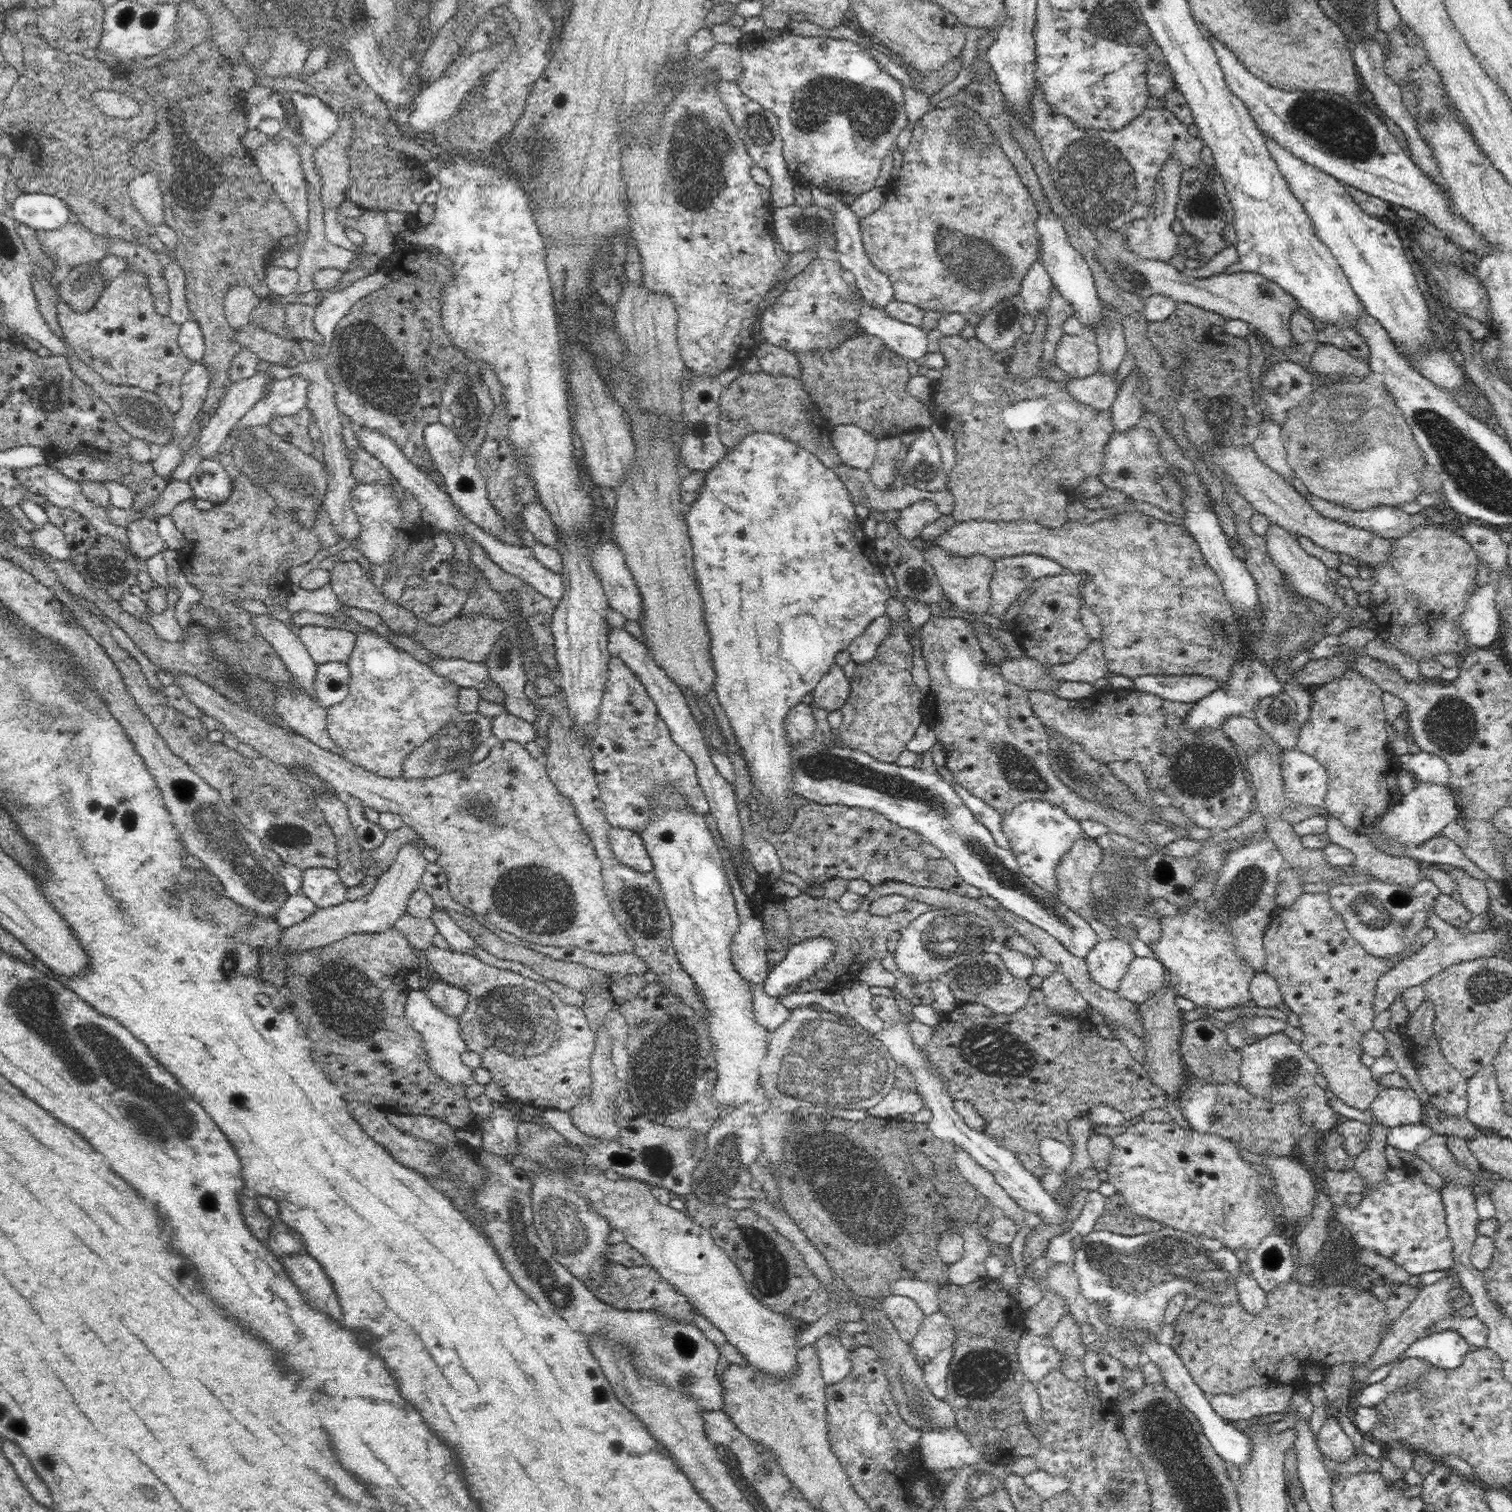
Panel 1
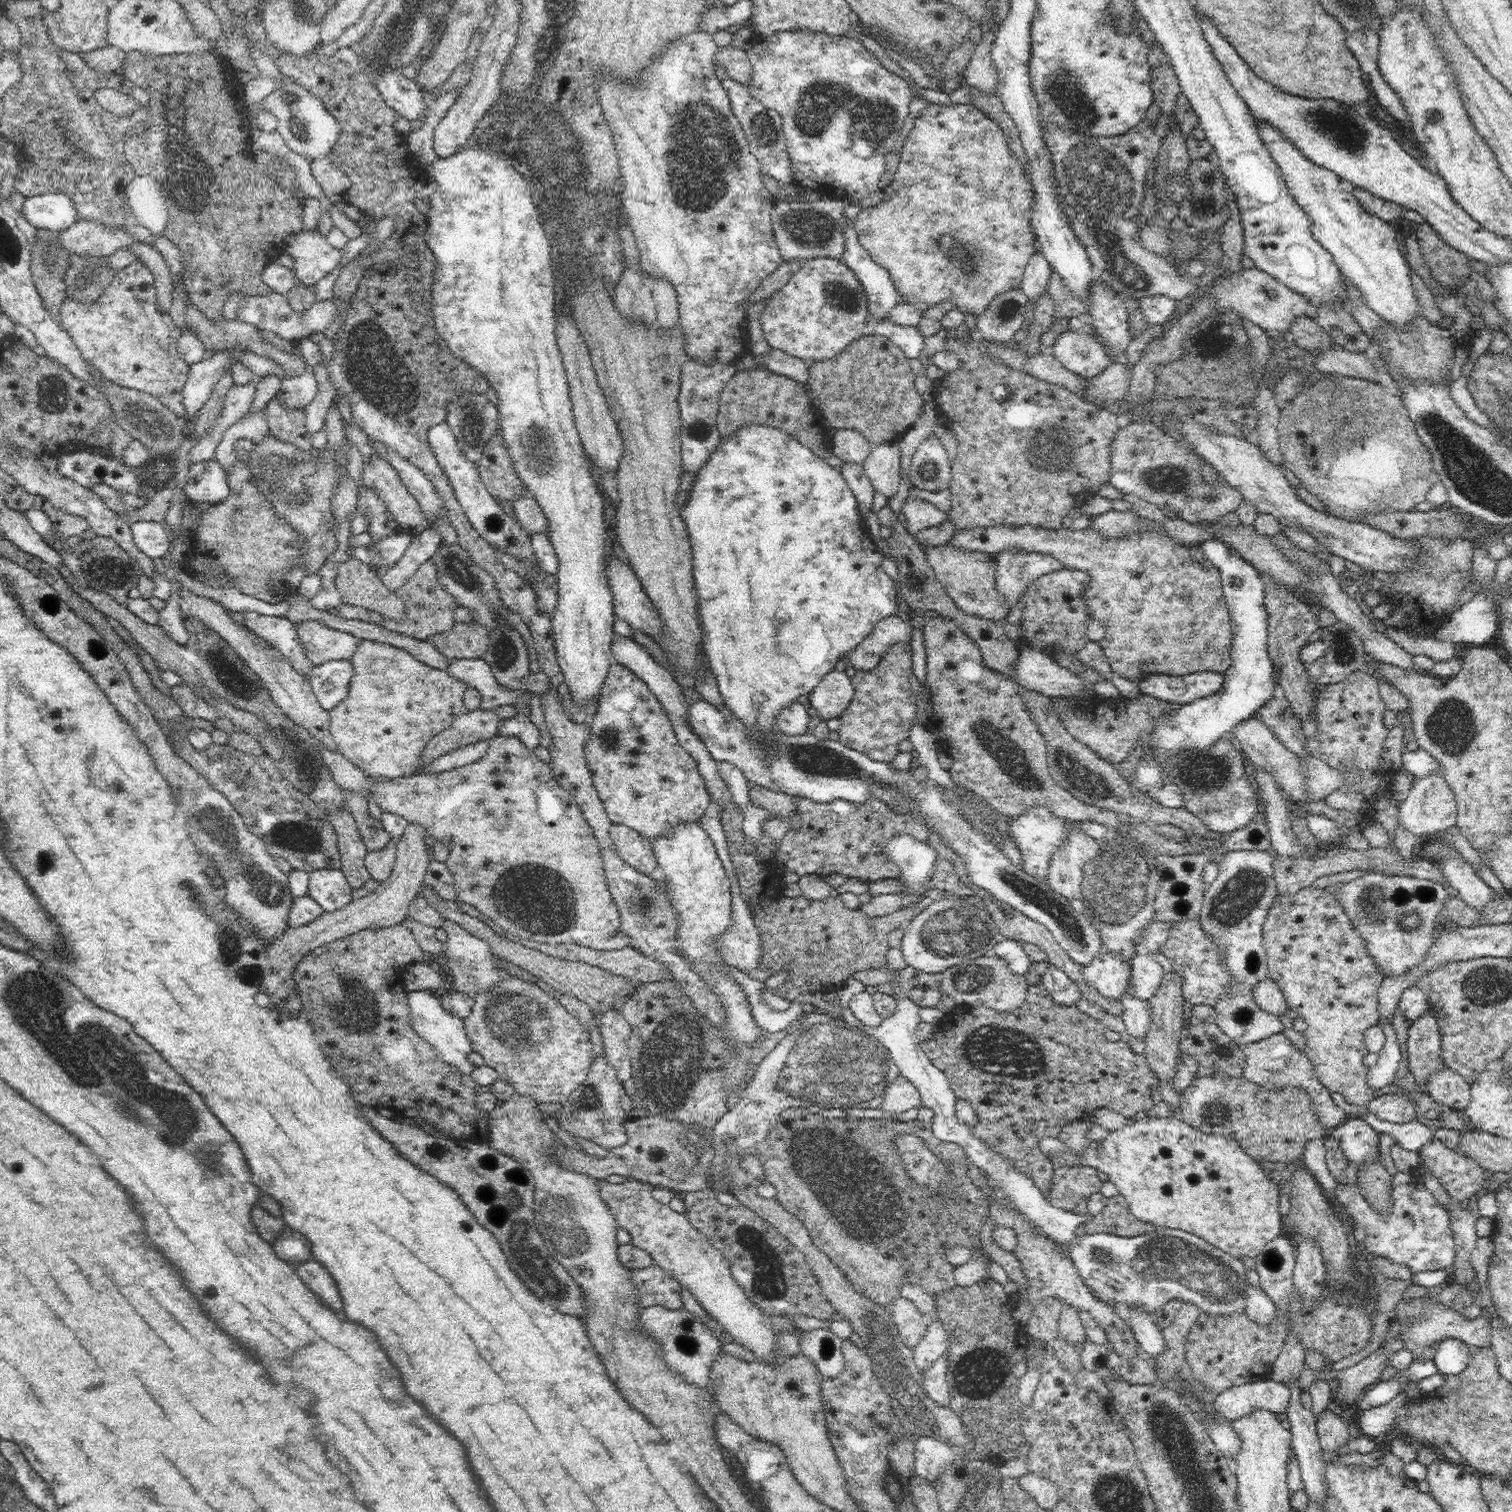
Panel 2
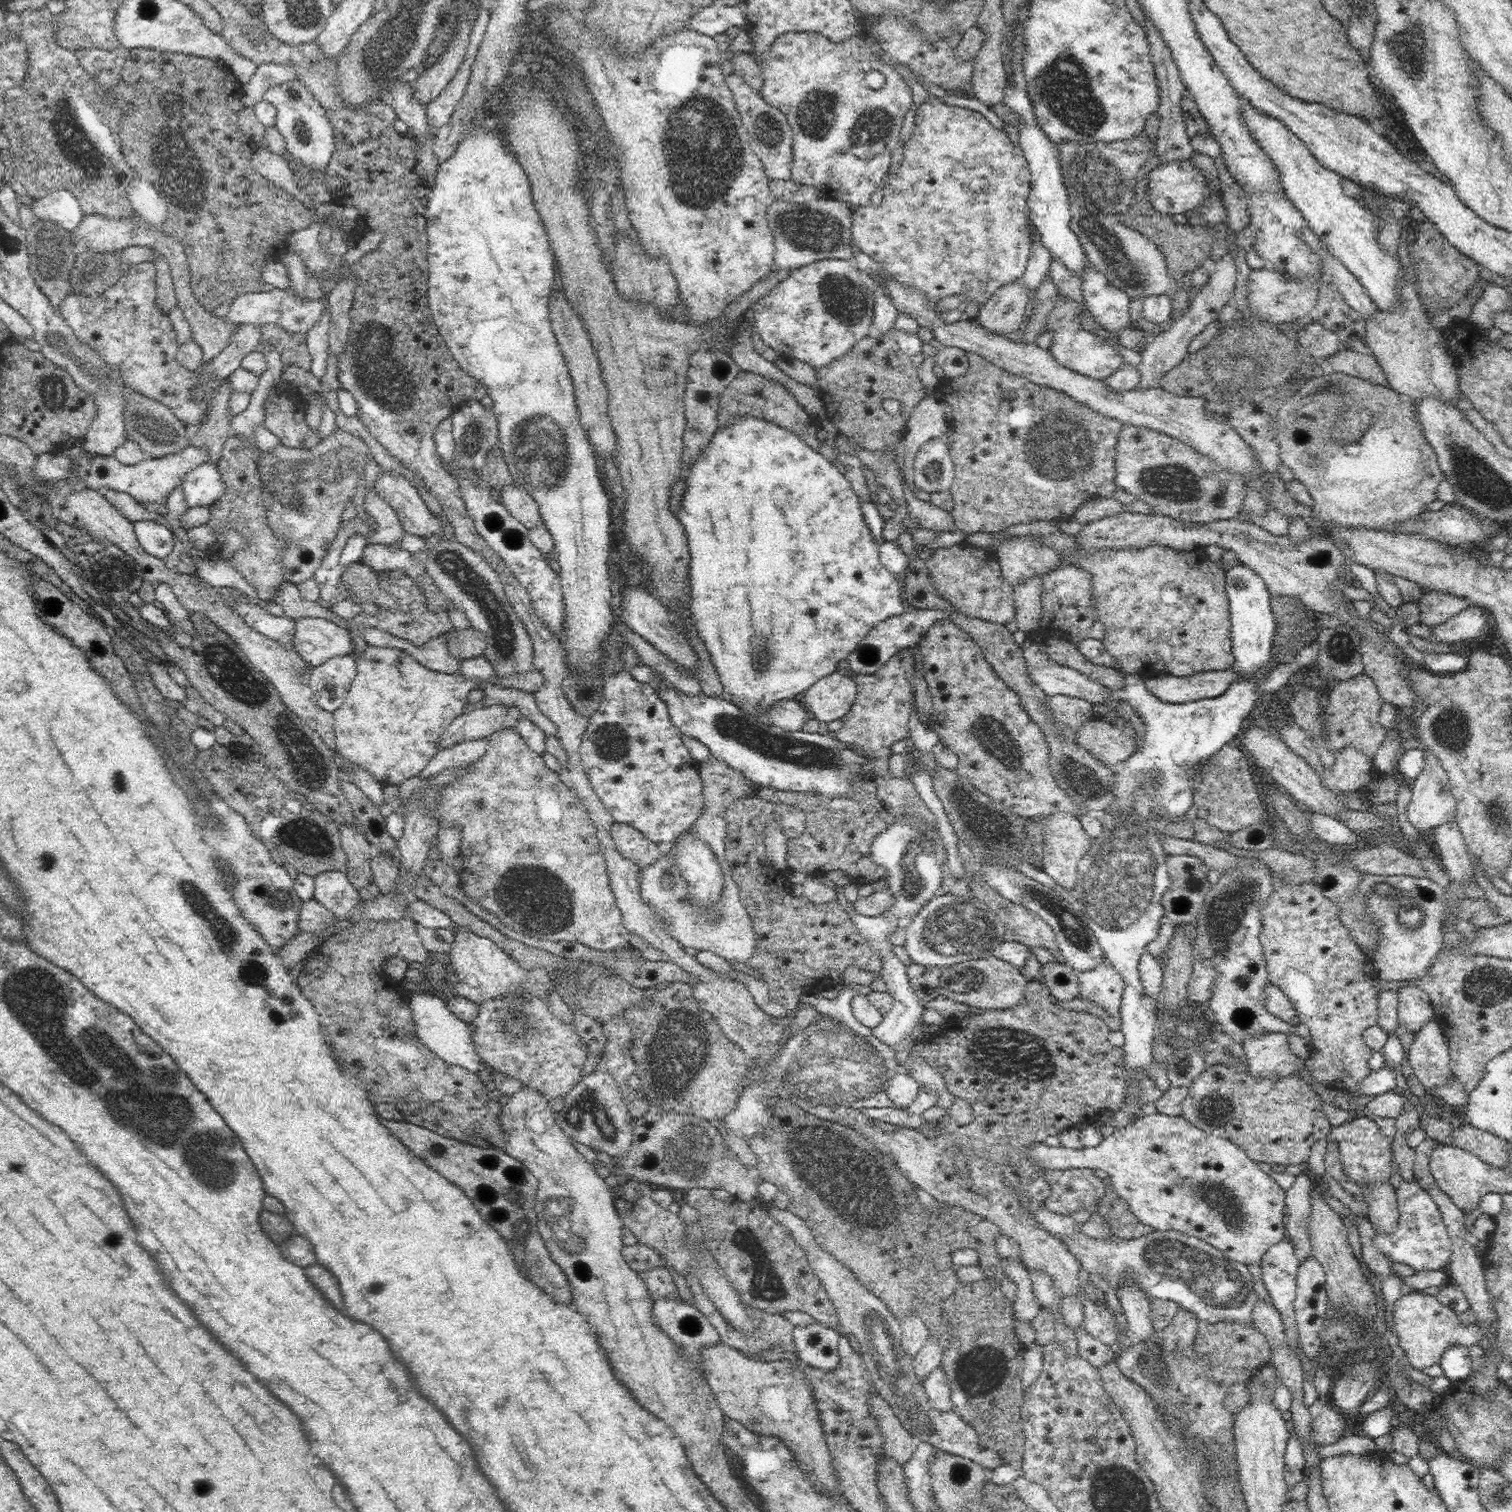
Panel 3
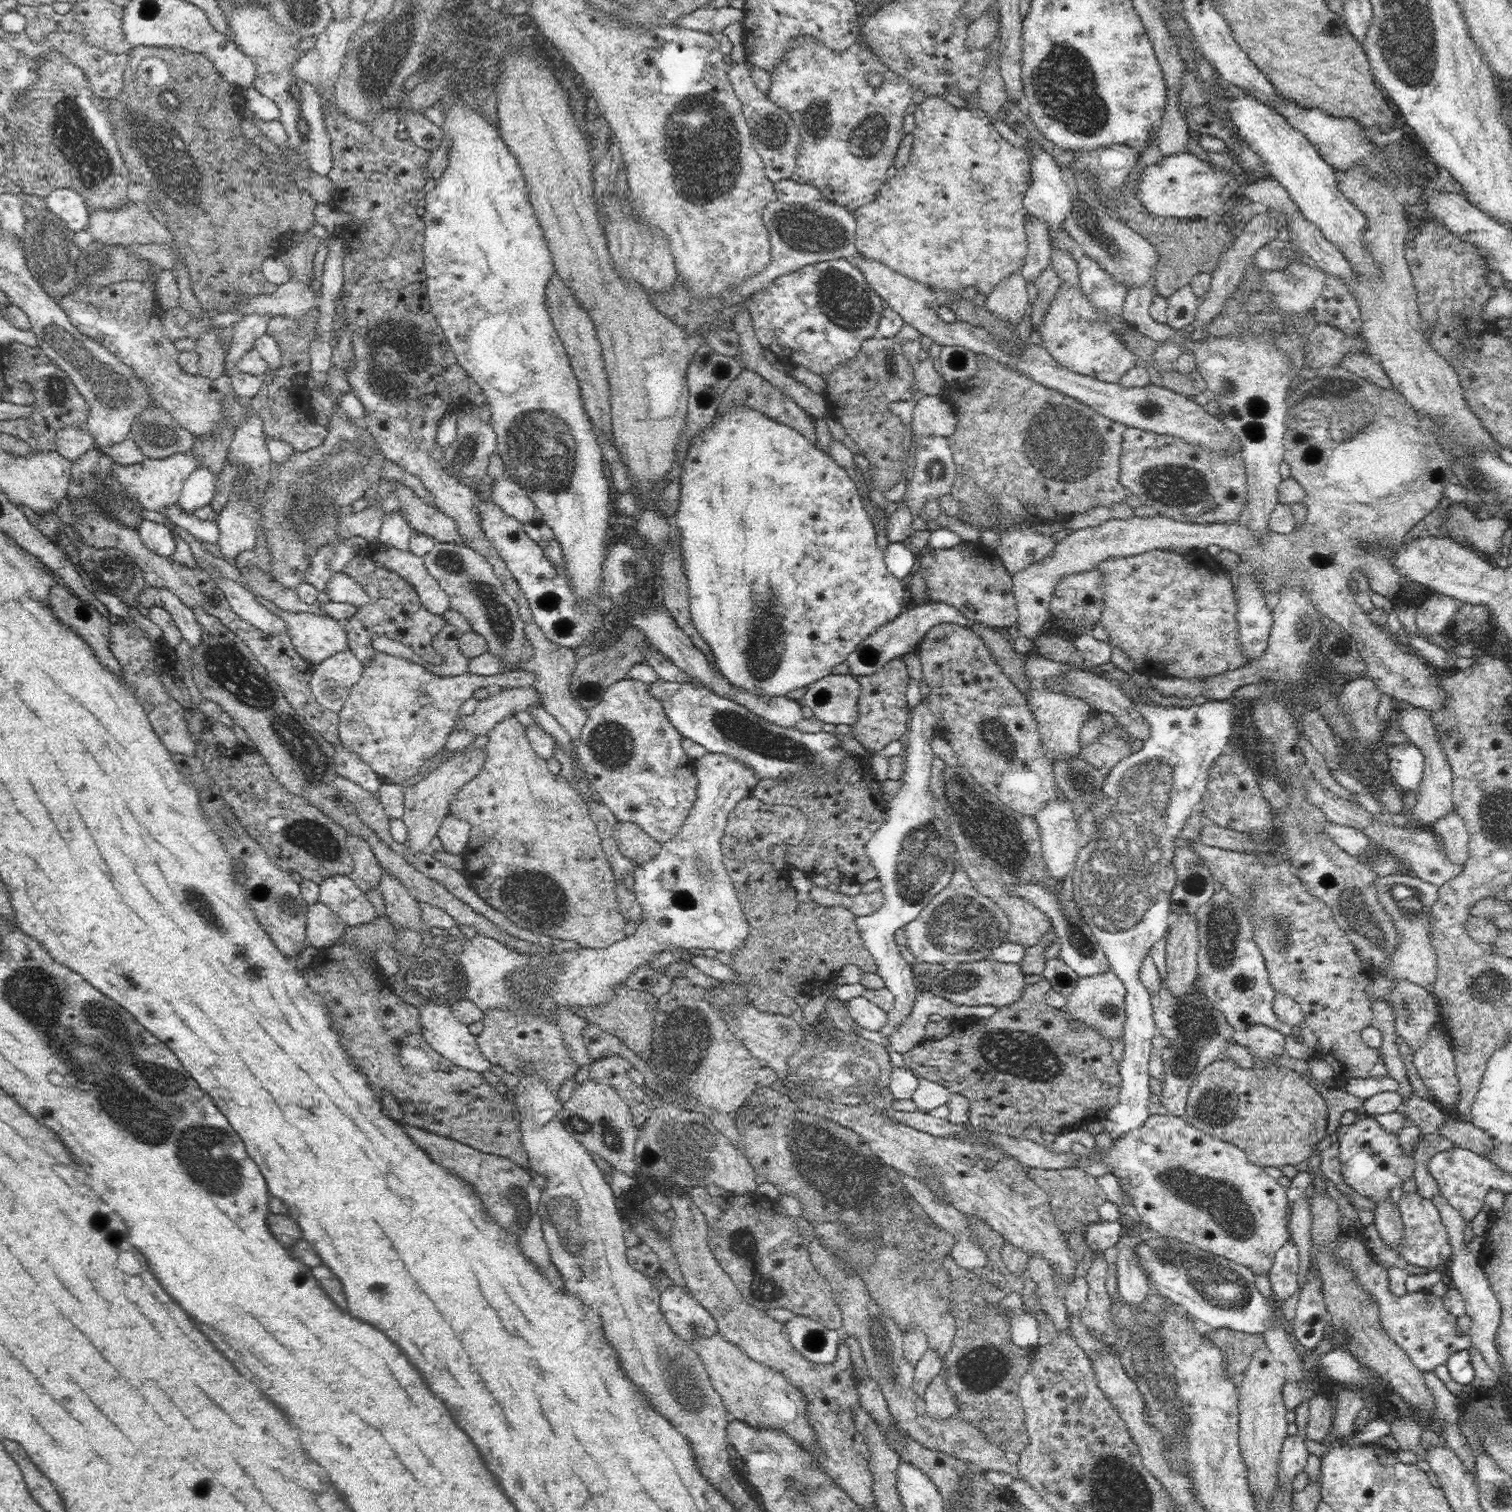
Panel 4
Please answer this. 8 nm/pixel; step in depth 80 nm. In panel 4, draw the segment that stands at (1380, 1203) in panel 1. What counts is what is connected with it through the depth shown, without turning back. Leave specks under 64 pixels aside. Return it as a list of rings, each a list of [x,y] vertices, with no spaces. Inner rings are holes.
[[[1419,1193],[1401,1194],[1398,1206],[1403,1220],[1404,1240],[1399,1243],[1397,1254],[1403,1264],[1415,1264],[1432,1271],[1436,1266],[1444,1264],[1452,1257],[1450,1237],[1444,1223],[1441,1221],[1440,1213],[1432,1199],[1424,1198]]]

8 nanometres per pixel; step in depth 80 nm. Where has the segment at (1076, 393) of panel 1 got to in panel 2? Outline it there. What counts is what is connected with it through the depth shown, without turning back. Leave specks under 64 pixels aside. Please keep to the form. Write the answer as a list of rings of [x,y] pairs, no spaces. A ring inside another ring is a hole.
[[[1112,362],[1100,374],[1088,378],[1085,398],[1091,398],[1095,402],[1121,401],[1125,398],[1131,376],[1131,369],[1126,367],[1126,362]]]

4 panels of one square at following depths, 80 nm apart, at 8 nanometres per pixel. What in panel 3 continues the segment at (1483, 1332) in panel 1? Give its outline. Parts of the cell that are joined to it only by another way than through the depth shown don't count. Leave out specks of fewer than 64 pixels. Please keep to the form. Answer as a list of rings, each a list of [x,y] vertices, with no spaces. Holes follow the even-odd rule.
[[[1414,1291],[1398,1298],[1392,1309],[1394,1330],[1399,1338],[1398,1344],[1404,1350],[1410,1365],[1418,1370],[1439,1363],[1442,1354],[1452,1345],[1471,1347],[1482,1338],[1480,1323],[1464,1325],[1458,1314],[1449,1306],[1442,1304],[1437,1295]]]

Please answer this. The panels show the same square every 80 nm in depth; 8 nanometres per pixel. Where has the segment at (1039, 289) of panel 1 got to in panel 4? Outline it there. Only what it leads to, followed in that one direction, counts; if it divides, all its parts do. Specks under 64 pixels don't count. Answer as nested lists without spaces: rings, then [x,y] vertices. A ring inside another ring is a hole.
[[[1027,215],[1025,231],[1028,241],[1028,254],[1020,266],[1020,274],[1026,281],[1036,281],[1046,266],[1051,264],[1051,242],[1049,228],[1043,220]]]

